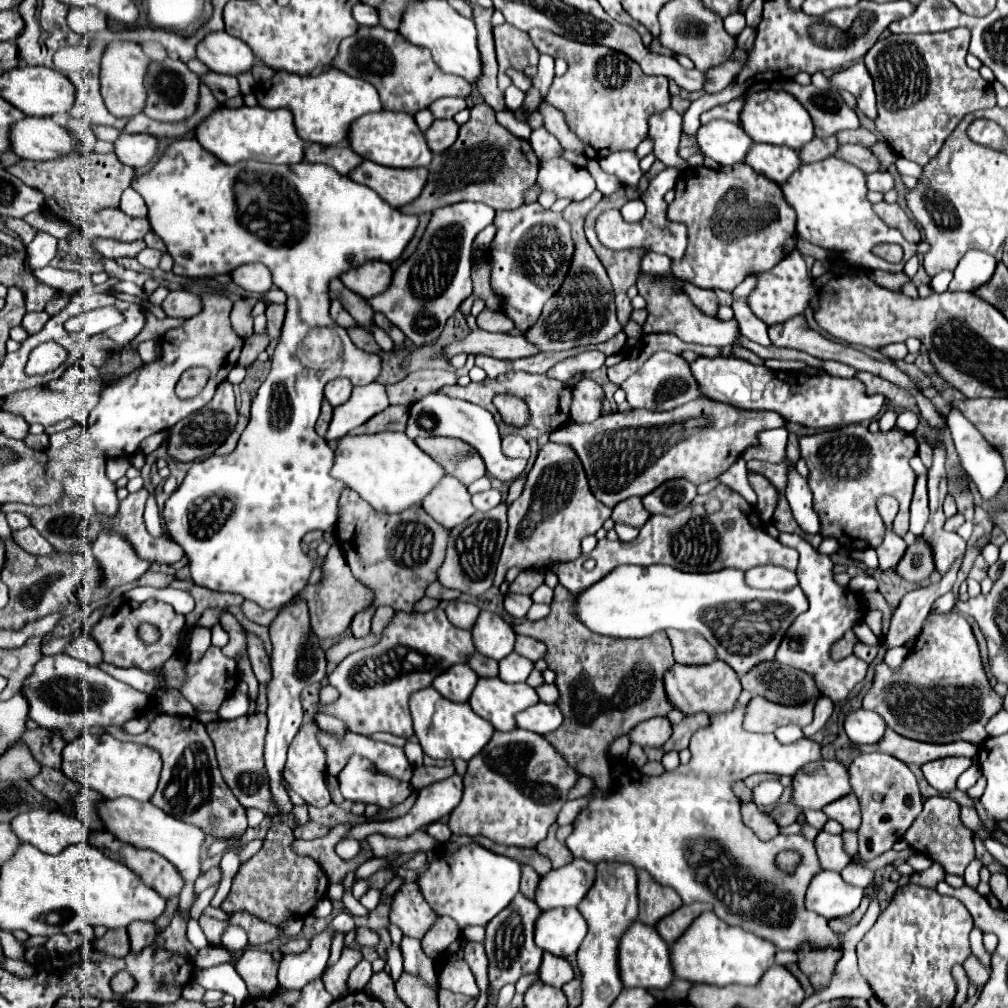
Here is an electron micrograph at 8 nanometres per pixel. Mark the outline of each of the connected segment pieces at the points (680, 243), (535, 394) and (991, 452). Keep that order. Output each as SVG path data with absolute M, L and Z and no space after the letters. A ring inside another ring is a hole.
M667 167L652 179L650 187L640 197L646 205L646 213L638 223L624 221L620 211L614 211L614 209L598 215L596 235L600 243L608 249L646 248L652 252L668 255L673 260L681 259L686 251L686 227L666 219L668 204L664 199L665 194L675 187L678 175L680 174L676 168Z
M518 371L518 373L506 373L506 375L500 375L500 377L496 377L496 379L484 379L484 381L480 381L480 383L470 383L470 385L468 385L468 387L460 387L460 385L444 385L444 387L440 387L440 389L438 389L438 391L440 391L440 393L442 393L442 395L450 395L450 397L454 397L454 399L464 399L464 401L470 401L470 403L476 403L476 405L480 405L480 407L484 407L484 409L488 409L488 411L490 411L490 413L492 413L492 415L494 415L494 419L496 419L496 423L498 423L498 427L500 427L500 435L502 435L502 437L506 437L506 435L508 435L508 431L516 431L516 433L518 433L518 435L520 435L520 437L524 437L524 439L526 439L526 441L530 441L530 439L538 439L538 437L540 437L540 435L544 435L544 433L552 433L552 431L556 431L556 429L558 429L558 427L562 427L562 425L566 425L566 423L568 423L568 419L570 419L570 401L572 401L572 387L574 387L574 383L576 383L576 381L580 381L580 379L582 379L582 377L584 377L584 375L578 375L578 377L576 377L576 379L574 379L574 381L570 381L570 383L560 383L560 381L556 381L556 379L548 379L548 377L546 377L546 375L530 375L530 373L520 373L520 371ZM496 393L512 393L512 395L516 395L516 397L520 397L520 399L524 399L524 401L526 401L526 403L528 403L528 407L530 407L530 423L528 423L528 425L526 425L526 427L520 427L520 429L514 429L514 427L508 427L508 425L504 425L504 423L502 423L502 421L500 421L500 417L498 417L498 411L496 411L496 407L494 407L494 405L492 405L492 397L494 397L494 395L496 395Z
M952 409L948 413L948 423L950 423L950 433L952 433L952 439L956 441L956 451L960 455L960 463L962 463L962 469L968 471L968 477L972 477L972 481L976 483L978 491L982 493L984 499L992 499L1002 483L1006 481L1006 471L1004 471L1004 463L1002 463L1002 457L1000 453L982 437L982 433L958 411L958 409Z

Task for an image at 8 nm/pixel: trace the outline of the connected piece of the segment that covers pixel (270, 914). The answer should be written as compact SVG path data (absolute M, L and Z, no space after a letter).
M284 823L272 825L264 839L262 851L256 853L246 863L242 863L242 867L238 869L232 881L230 893L220 907L228 913L248 911L272 925L280 925L282 921L294 917L306 917L308 913L312 913L314 905L326 895L328 877L314 859L300 857L292 851L290 847L292 839L294 835L288 825Z

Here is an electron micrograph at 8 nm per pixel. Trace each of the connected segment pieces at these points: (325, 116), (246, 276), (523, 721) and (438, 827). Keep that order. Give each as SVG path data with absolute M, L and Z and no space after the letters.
M330 67L318 75L294 75L286 71L276 71L270 81L270 89L260 101L266 109L282 109L286 107L294 115L294 125L298 137L306 143L320 143L320 145L336 145L348 139L348 127L354 119L366 113L380 111L378 91L366 83L364 79L350 77L336 67Z
M262 263L240 265L230 273L230 277L238 287L242 287L250 293L260 293L262 295L272 287L272 275Z
M538 701L536 705L520 711L516 715L516 725L520 729L528 729L540 735L546 735L550 731L556 731L562 725L562 715L556 703L542 703Z
M436 821L436 823L432 823L432 825L428 825L428 835L430 837L434 837L436 841L440 841L440 843L446 843L448 839L450 839L450 829L448 829L448 825L444 823L444 821Z

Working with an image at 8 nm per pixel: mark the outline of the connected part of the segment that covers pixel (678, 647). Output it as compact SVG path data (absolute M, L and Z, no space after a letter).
M670 629L666 633L672 641L676 663L706 665L706 663L712 663L718 659L714 647L702 635L698 635L694 631L678 631L678 629Z

